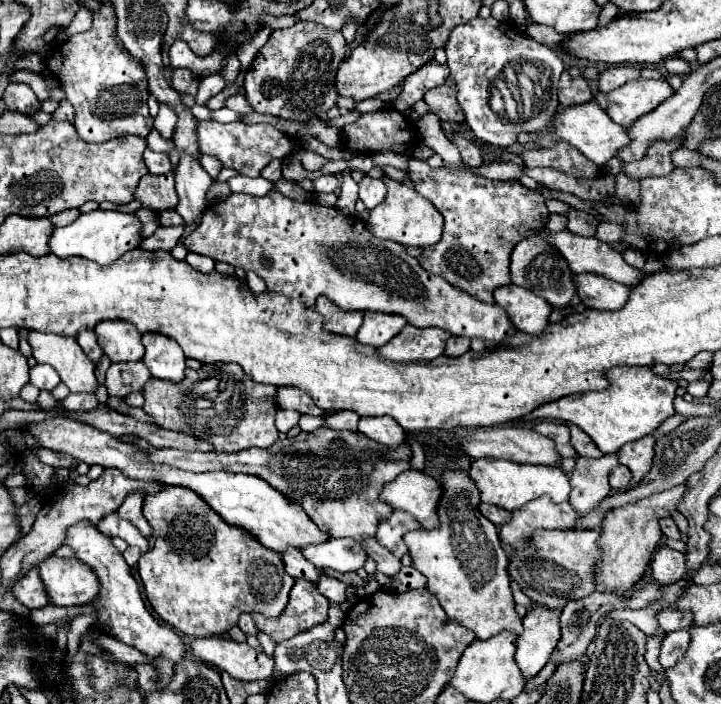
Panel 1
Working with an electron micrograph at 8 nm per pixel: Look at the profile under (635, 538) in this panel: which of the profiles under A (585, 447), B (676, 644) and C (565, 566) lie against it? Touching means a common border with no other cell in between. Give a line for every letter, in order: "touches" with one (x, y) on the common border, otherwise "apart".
A: apart
B: apart
C: touches (599, 562)

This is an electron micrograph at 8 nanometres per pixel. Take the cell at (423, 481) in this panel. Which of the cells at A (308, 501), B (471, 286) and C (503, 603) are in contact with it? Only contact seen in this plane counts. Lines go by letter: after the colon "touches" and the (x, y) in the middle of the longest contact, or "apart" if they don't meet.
A: touches (386, 483)
B: apart
C: touches (436, 508)

